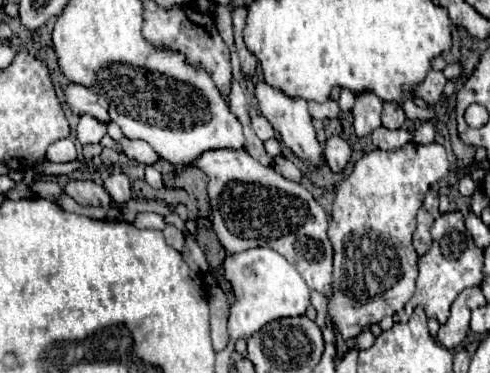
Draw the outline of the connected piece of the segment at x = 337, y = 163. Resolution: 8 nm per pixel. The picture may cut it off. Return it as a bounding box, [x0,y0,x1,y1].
[325,136,351,172]

